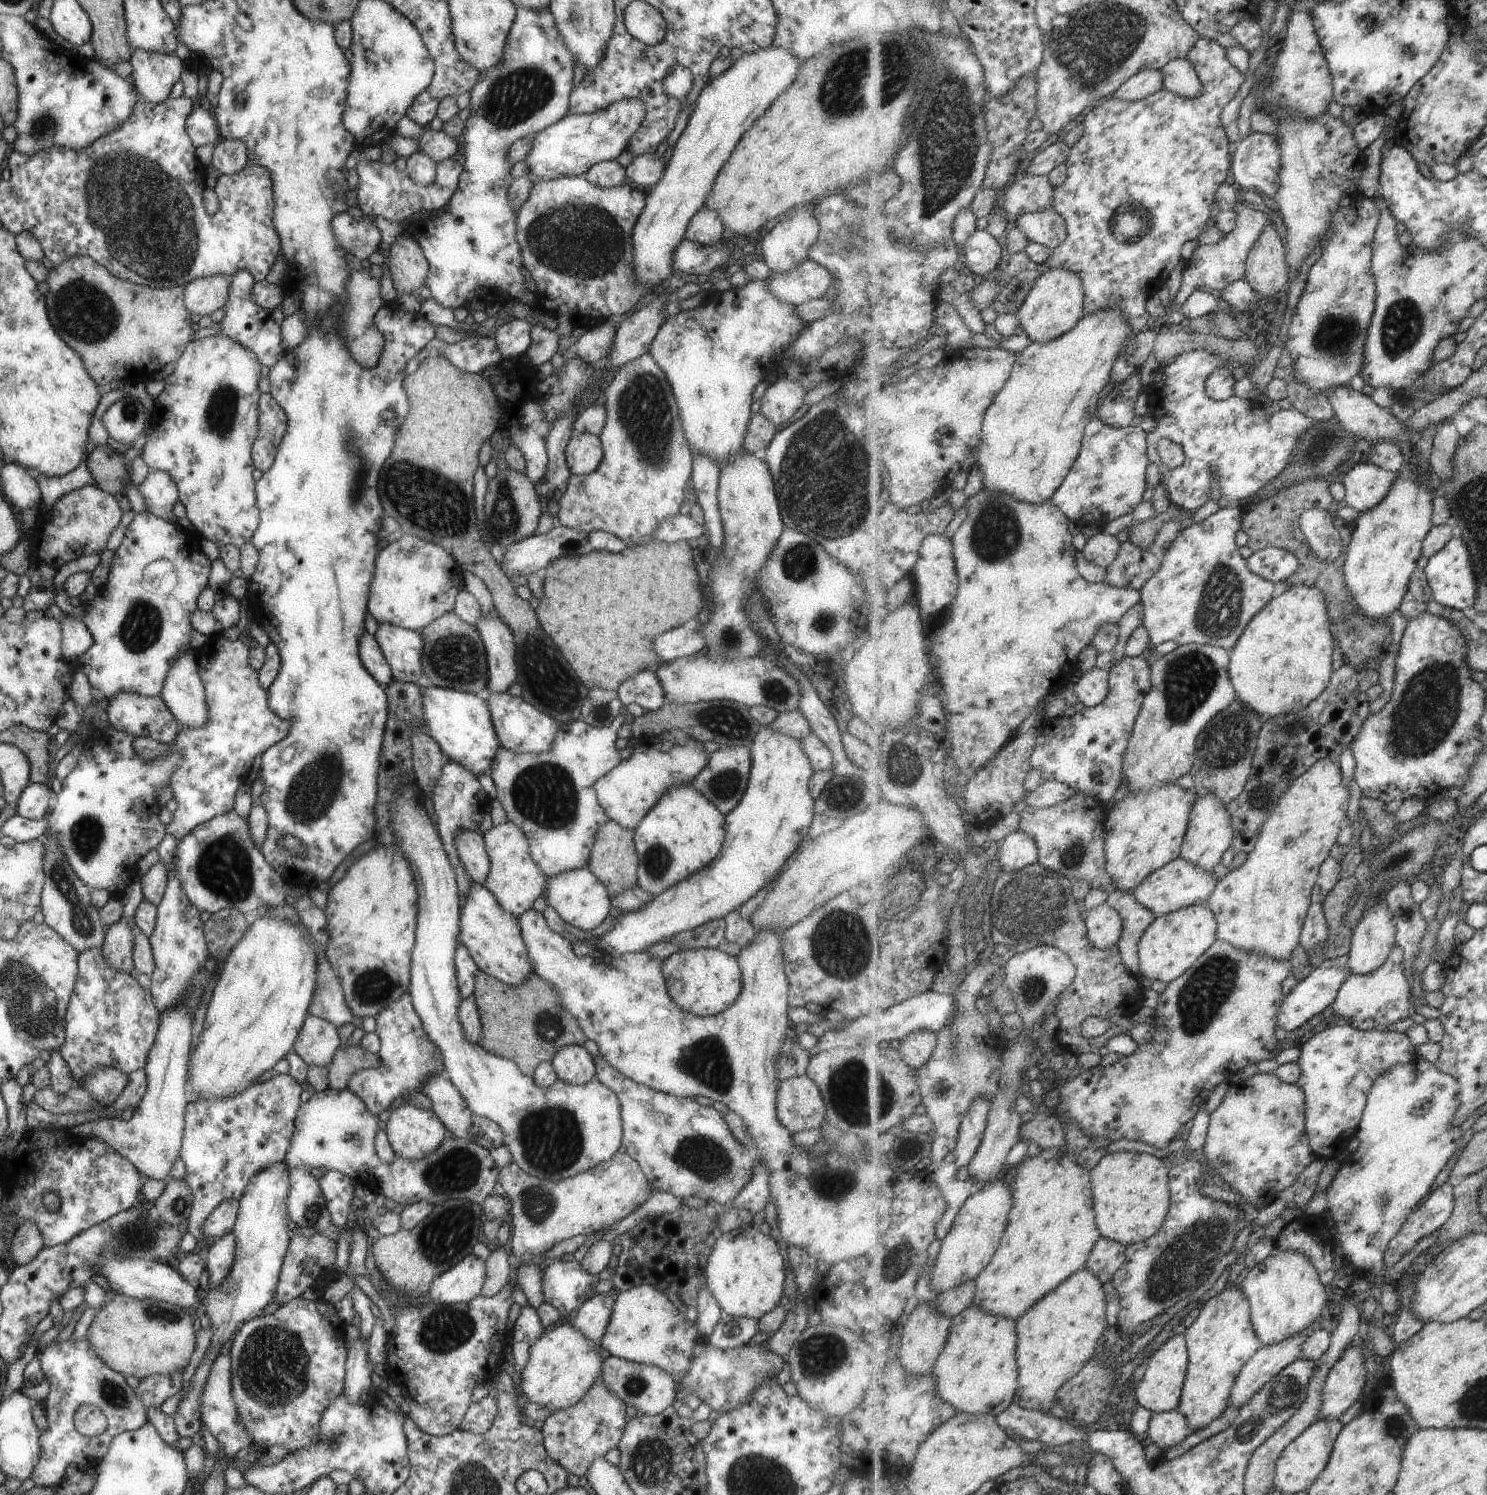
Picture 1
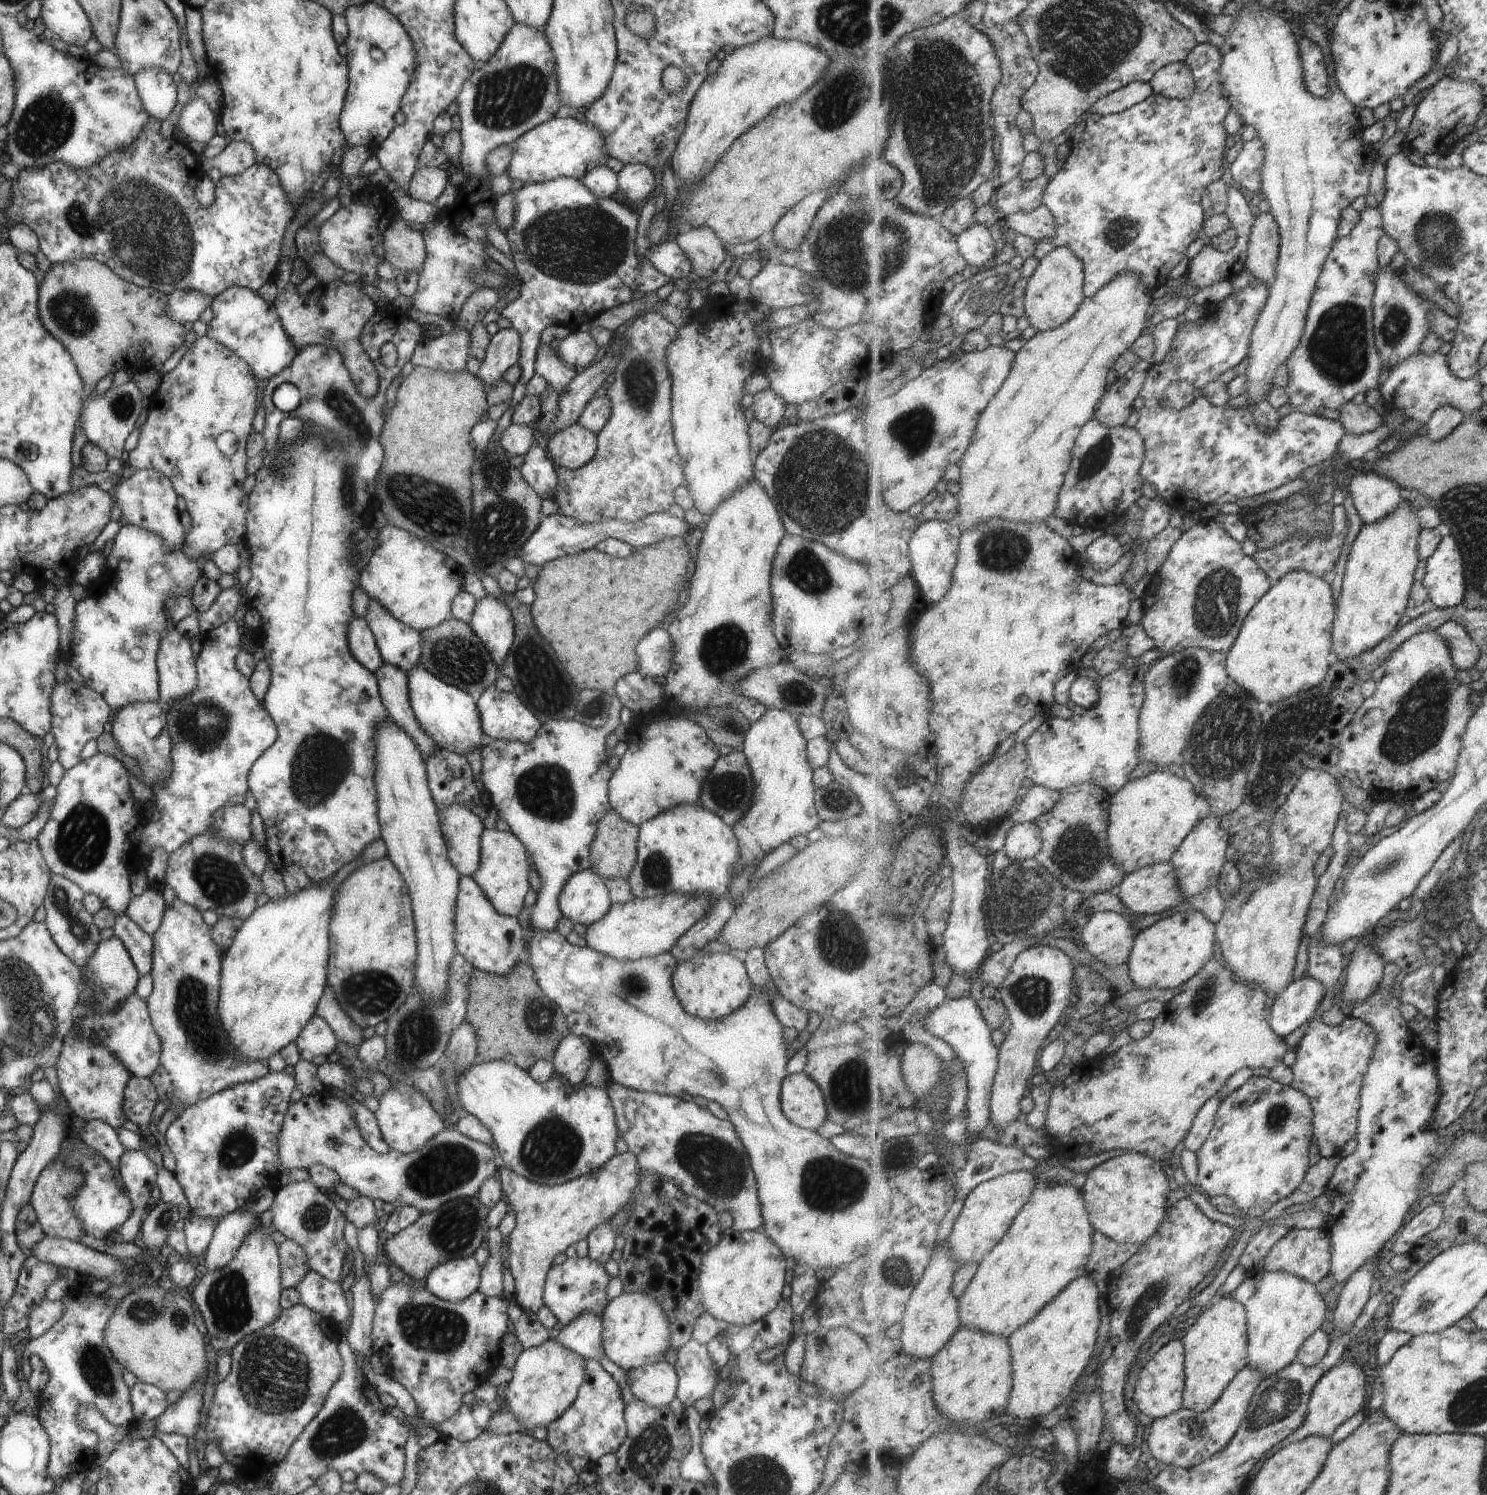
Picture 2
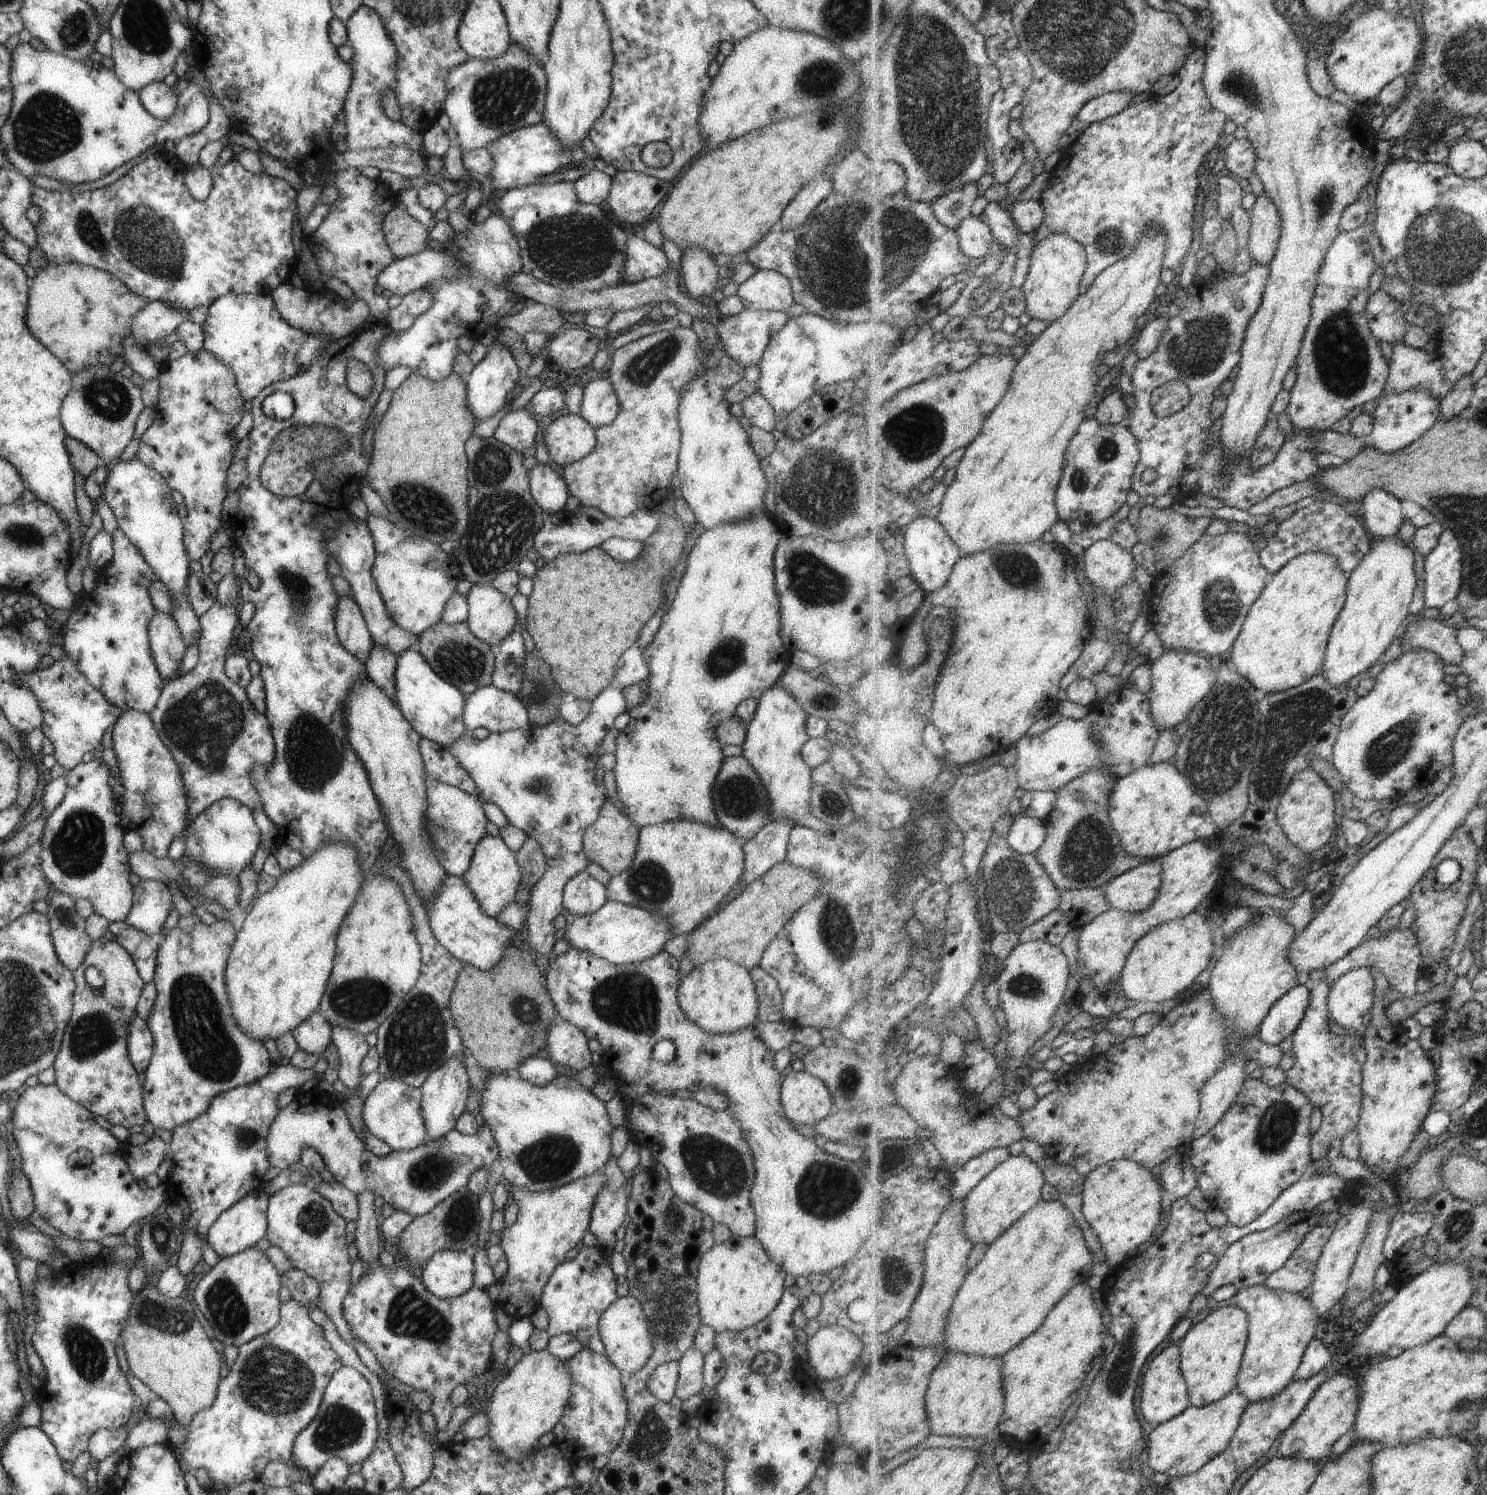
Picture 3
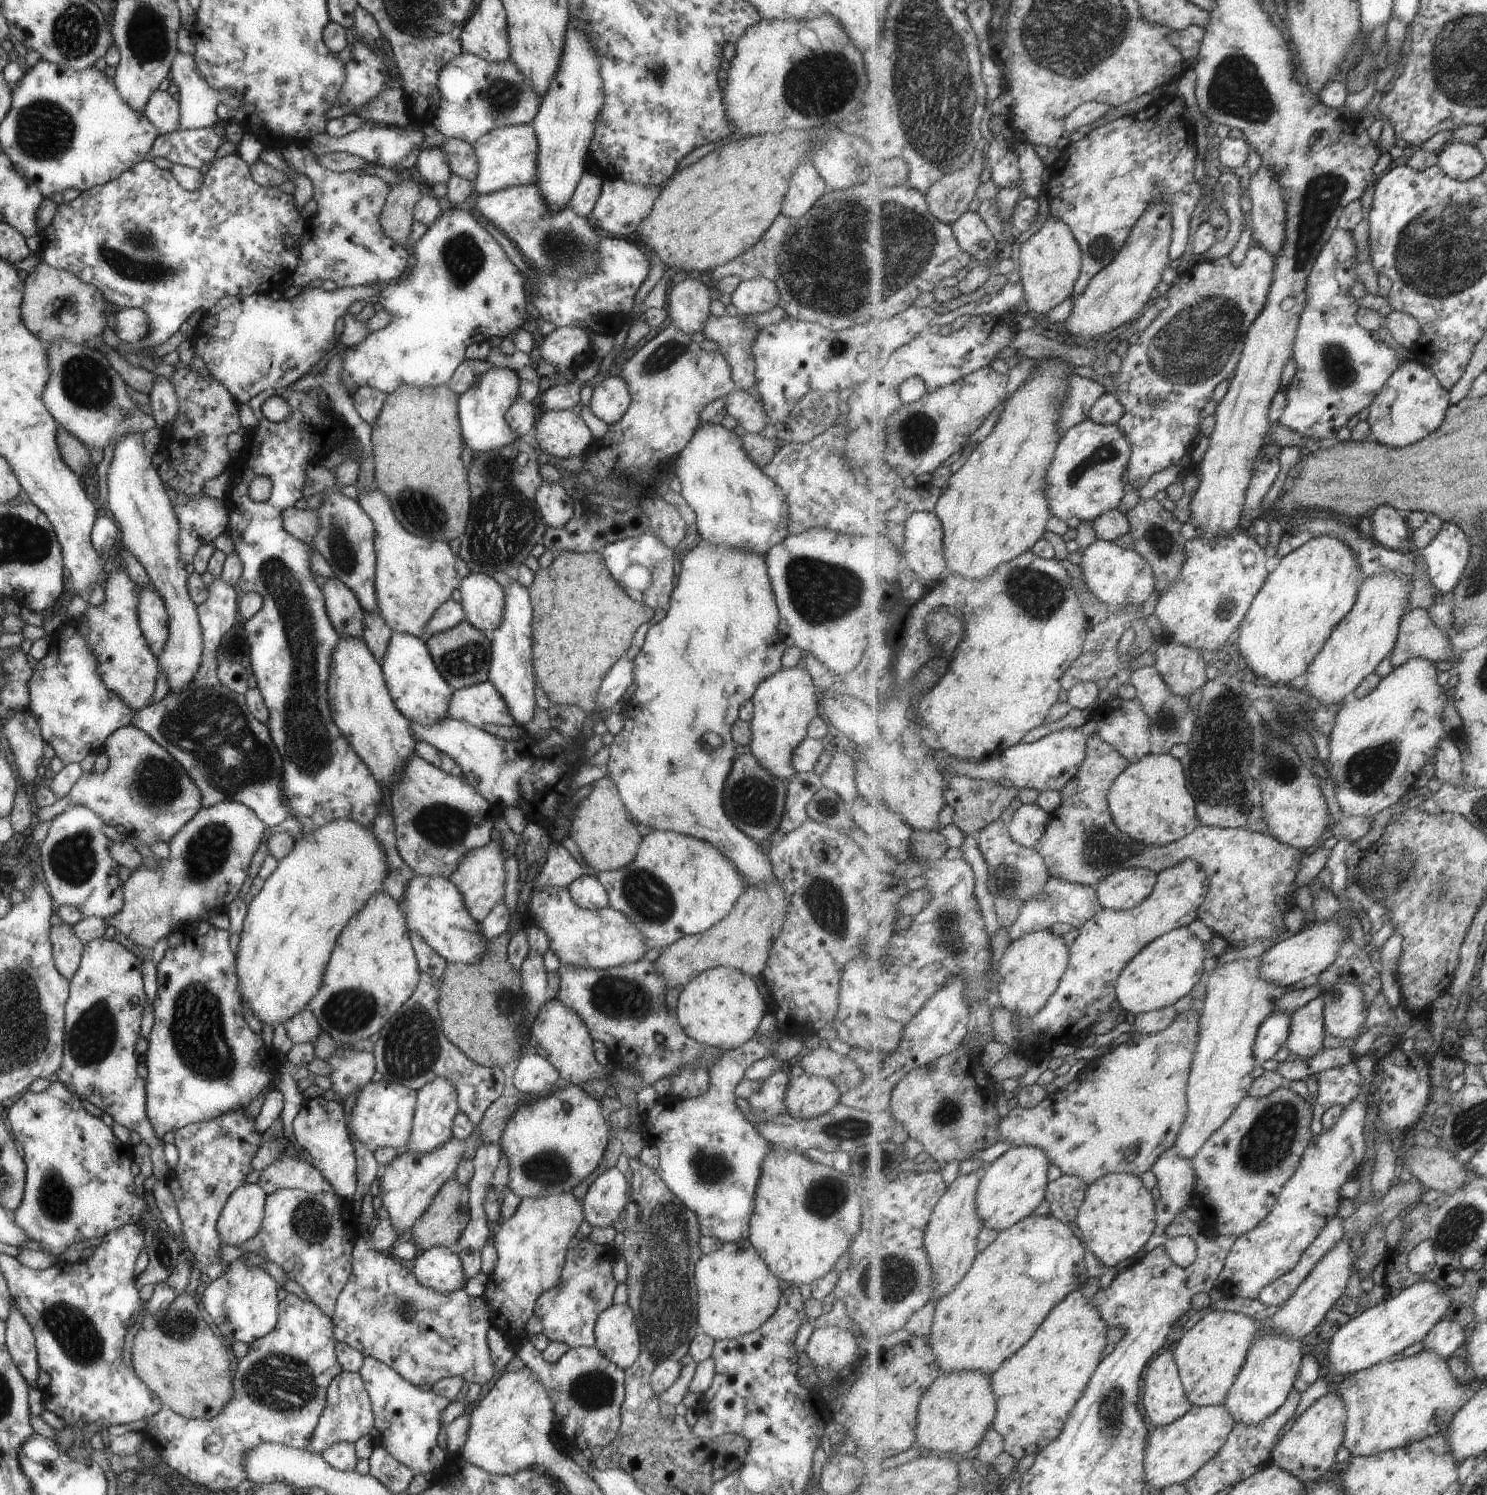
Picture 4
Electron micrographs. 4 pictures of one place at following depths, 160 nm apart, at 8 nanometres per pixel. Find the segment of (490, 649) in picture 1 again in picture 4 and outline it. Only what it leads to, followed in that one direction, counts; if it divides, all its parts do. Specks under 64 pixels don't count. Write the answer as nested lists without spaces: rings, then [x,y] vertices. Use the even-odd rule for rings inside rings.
[[[470,572],[461,580],[458,590],[460,593],[459,604],[464,611],[464,621],[489,635],[499,626],[501,614],[503,614],[504,596],[501,586],[491,576]]]

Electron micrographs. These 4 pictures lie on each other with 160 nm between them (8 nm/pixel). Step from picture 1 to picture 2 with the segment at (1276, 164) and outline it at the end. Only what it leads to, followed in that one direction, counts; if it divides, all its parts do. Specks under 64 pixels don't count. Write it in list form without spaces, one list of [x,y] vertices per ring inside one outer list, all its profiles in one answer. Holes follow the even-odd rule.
[[[1260,138],[1244,142],[1237,158],[1229,166],[1232,178],[1240,186],[1255,191],[1259,195],[1263,186],[1262,168],[1265,157],[1265,145]]]

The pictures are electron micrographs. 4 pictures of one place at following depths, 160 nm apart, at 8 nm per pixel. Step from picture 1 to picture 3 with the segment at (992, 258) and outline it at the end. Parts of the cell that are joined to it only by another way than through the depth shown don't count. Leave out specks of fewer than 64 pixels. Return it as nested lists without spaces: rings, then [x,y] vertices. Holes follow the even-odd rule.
[[[984,217],[966,218],[956,230],[961,250],[969,258],[985,258],[995,244],[995,235]]]

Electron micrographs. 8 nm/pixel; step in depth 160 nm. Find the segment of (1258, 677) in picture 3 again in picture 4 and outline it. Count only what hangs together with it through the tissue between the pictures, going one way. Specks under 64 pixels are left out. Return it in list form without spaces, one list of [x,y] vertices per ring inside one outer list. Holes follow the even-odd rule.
[[[1335,536],[1315,538],[1289,556],[1285,556],[1278,567],[1269,574],[1268,581],[1261,588],[1261,593],[1257,594],[1248,617],[1239,629],[1238,650],[1245,656],[1250,672],[1257,677],[1267,678],[1274,684],[1289,683],[1305,675],[1317,654],[1324,650],[1325,643],[1332,637],[1337,626],[1352,613],[1365,579],[1351,548]]]

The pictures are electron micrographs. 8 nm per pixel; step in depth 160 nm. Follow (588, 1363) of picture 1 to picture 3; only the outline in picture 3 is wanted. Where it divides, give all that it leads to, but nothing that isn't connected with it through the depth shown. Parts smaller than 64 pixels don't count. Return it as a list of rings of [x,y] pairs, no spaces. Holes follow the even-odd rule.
[[[547,1349],[531,1351],[522,1357],[499,1380],[491,1400],[484,1411],[488,1418],[487,1437],[492,1442],[492,1449],[501,1453],[510,1461],[533,1452],[539,1445],[537,1439],[551,1431],[563,1412],[572,1382],[565,1361],[551,1356]]]

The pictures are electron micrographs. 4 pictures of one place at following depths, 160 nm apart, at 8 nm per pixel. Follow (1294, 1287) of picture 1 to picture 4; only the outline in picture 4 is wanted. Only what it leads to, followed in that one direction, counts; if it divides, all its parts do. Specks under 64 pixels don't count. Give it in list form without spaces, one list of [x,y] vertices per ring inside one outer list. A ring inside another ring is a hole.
[[[1258,1332],[1252,1349],[1249,1350],[1247,1362],[1224,1402],[1225,1408],[1236,1418],[1236,1424],[1261,1426],[1285,1406],[1289,1395],[1296,1388],[1297,1376],[1303,1362],[1301,1346],[1303,1344],[1299,1338]]]

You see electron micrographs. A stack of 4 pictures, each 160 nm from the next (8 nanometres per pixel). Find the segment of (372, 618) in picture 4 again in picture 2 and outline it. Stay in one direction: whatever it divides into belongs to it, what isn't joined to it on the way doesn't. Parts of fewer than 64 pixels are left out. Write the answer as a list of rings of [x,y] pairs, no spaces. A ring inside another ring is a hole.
[[[385,662],[373,674],[377,680],[380,700],[389,718],[412,738],[421,756],[427,759],[432,755],[435,744],[415,720],[408,699],[406,674]]]

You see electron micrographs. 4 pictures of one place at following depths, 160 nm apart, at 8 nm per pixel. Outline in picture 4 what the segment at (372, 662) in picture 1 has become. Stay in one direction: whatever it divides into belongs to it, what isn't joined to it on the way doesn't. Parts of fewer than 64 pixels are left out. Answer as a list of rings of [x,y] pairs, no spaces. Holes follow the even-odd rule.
[[[337,576],[327,578],[321,591],[327,617],[336,634],[347,638],[361,636],[363,613],[355,594]]]

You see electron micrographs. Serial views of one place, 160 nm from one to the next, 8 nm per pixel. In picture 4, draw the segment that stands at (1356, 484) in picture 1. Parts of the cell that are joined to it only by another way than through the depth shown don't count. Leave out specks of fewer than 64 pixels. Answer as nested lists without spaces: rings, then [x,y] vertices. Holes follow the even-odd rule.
[[[1385,504],[1379,506],[1369,518],[1374,528],[1371,537],[1376,543],[1394,551],[1406,551],[1406,543],[1411,538],[1412,531],[1401,512]]]

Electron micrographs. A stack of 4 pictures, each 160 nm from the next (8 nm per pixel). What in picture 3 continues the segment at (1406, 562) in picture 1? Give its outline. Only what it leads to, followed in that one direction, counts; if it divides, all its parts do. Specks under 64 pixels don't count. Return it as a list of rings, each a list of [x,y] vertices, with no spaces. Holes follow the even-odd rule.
[[[1397,536],[1373,538],[1371,548],[1361,559],[1360,565],[1357,565],[1357,568],[1348,574],[1348,600],[1340,617],[1336,620],[1336,624],[1333,625],[1326,650],[1325,664],[1319,675],[1325,675],[1329,683],[1338,687],[1347,685],[1353,677],[1360,676],[1375,662],[1380,662],[1381,657],[1412,618],[1409,614],[1409,606],[1415,596],[1413,594],[1415,588],[1417,588],[1417,574],[1415,574],[1413,550]]]

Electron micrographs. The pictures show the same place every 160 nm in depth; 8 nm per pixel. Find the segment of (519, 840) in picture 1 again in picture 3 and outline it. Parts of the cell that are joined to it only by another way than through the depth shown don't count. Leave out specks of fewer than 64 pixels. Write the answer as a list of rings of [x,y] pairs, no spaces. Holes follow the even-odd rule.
[[[485,835],[474,846],[469,866],[461,878],[469,887],[470,893],[473,894],[483,912],[487,916],[495,917],[506,904],[513,901],[513,895],[521,880],[520,876],[521,872],[517,866],[515,853],[503,843],[499,836]]]

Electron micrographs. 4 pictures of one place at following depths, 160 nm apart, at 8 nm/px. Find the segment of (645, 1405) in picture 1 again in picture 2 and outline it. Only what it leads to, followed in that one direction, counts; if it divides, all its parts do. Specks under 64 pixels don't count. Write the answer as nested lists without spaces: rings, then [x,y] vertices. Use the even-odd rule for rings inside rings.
[[[668,1359],[625,1372],[634,1398],[650,1407],[668,1405],[676,1396],[678,1378],[672,1361]]]

